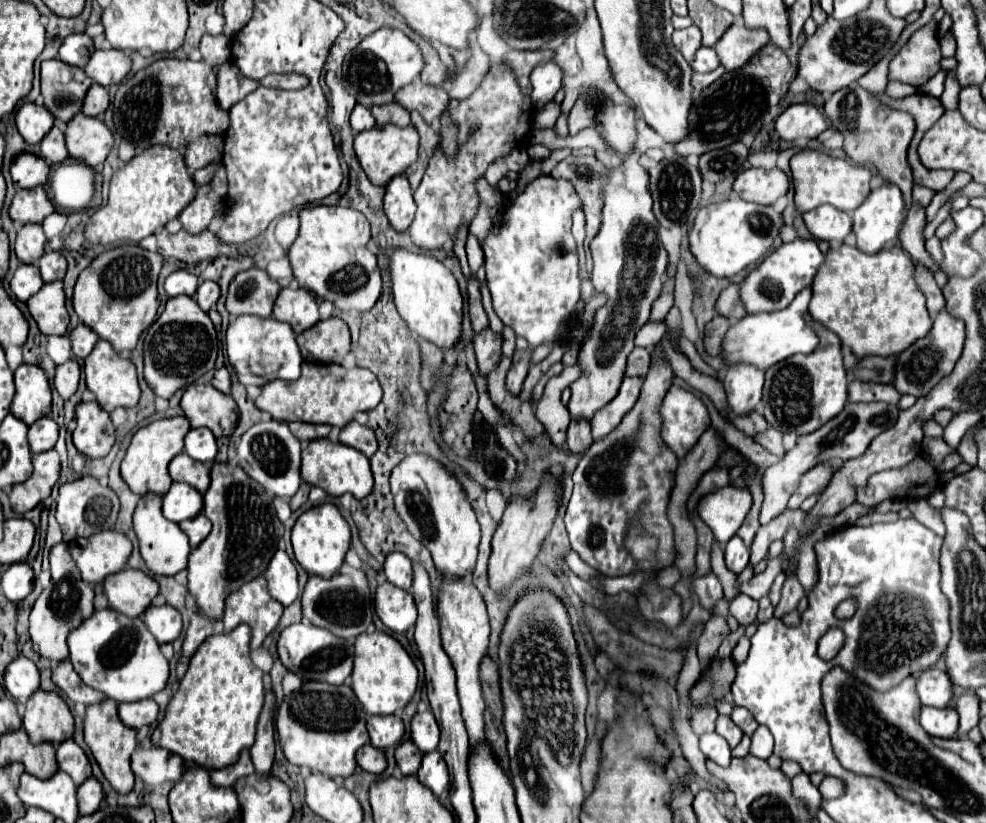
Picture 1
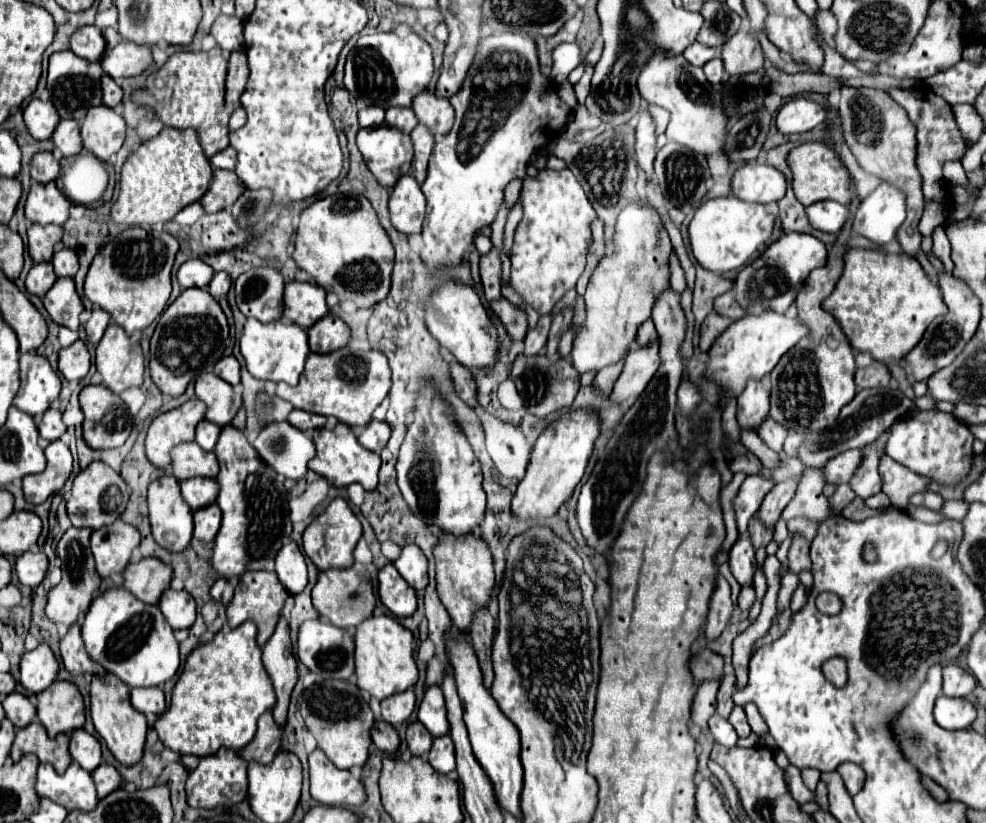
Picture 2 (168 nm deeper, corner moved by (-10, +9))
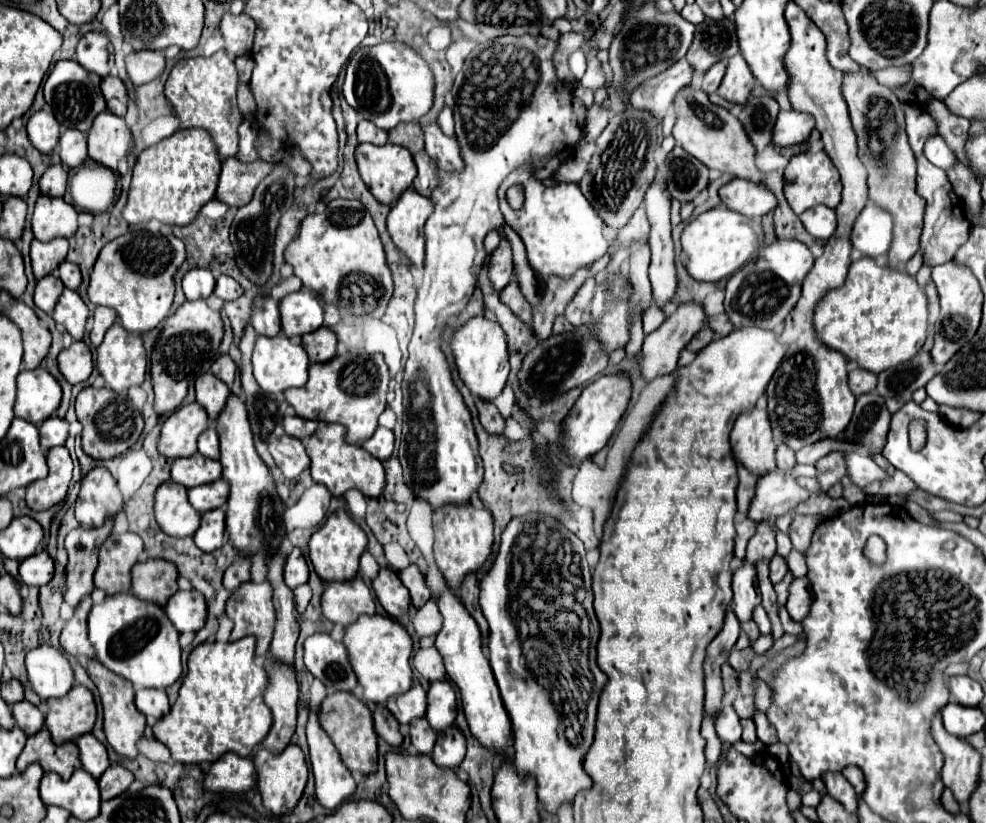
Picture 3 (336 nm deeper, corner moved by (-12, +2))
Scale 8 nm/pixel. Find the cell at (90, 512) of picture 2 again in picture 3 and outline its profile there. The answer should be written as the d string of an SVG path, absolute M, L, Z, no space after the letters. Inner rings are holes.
M92 468L82 478L82 488L76 500L76 520L86 528L98 528L106 516L114 516L122 510L124 500L116 480L108 468Z

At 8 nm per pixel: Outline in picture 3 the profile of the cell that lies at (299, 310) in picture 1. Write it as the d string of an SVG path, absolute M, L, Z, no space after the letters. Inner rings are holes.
M298 290L280 300L282 332L288 338L318 330L322 326L322 314L324 310L318 304L316 294L310 290Z

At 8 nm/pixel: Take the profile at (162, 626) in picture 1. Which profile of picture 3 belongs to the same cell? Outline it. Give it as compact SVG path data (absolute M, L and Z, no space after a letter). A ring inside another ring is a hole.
M178 590L166 604L166 614L178 632L198 632L206 624L208 606L198 590Z

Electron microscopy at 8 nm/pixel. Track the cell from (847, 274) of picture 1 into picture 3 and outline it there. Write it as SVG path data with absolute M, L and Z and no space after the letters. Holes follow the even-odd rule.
M872 258L854 262L844 286L828 290L814 312L818 342L874 374L910 360L926 342L926 322L926 294L916 278L906 272L880 268Z

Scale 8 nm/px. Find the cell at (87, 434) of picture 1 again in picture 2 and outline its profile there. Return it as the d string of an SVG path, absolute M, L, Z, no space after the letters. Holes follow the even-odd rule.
M88 385L80 391L80 407L86 415L84 419L84 441L92 449L112 449L122 447L132 431L132 415L118 395L114 395L104 385Z

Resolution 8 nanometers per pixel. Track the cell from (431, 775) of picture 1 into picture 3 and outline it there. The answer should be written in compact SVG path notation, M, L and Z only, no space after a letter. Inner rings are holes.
M452 724L448 730L442 730L438 734L438 740L432 752L432 758L438 766L456 768L460 766L464 754L466 754L466 738L456 724Z

